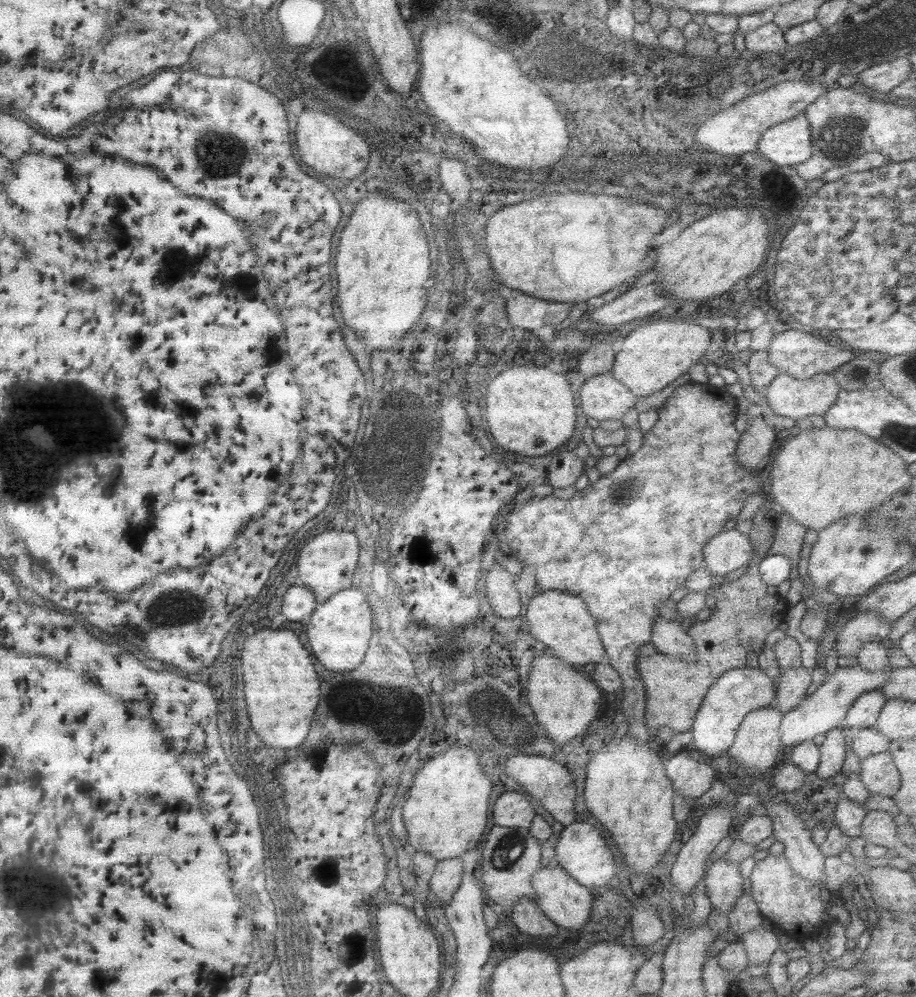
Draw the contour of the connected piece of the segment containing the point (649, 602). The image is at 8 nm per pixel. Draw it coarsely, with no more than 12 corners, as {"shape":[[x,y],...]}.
{"shape":[[689,380],[641,448],[505,540],[578,596],[644,725],[636,648],[763,473],[737,402]]}

